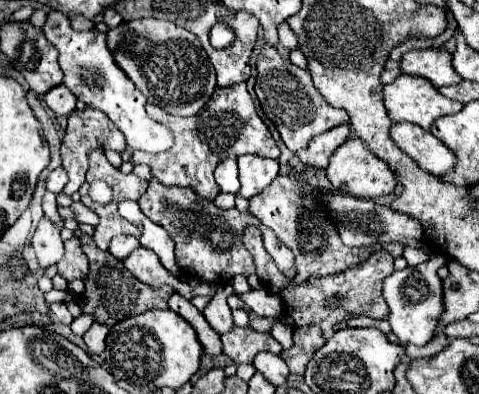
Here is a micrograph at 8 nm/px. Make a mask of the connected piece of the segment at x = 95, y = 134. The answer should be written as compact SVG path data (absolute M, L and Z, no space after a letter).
M86 108L86 110L74 110L70 116L68 116L68 128L66 128L66 134L64 134L64 140L62 140L62 166L66 168L70 180L68 180L68 186L62 190L62 194L66 196L72 196L74 192L80 190L80 186L84 184L84 174L88 170L88 150L92 148L104 148L104 150L116 150L116 152L122 152L126 148L126 142L124 142L124 134L116 128L116 124L100 110L94 110L94 108Z

